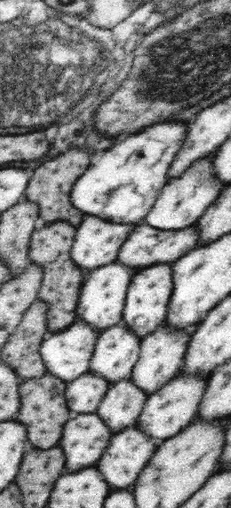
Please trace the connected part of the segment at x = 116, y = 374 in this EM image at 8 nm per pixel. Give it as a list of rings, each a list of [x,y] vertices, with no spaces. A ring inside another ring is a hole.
[[[125,324],[100,333],[90,360],[89,371],[113,385],[132,374],[140,353],[141,339]]]

